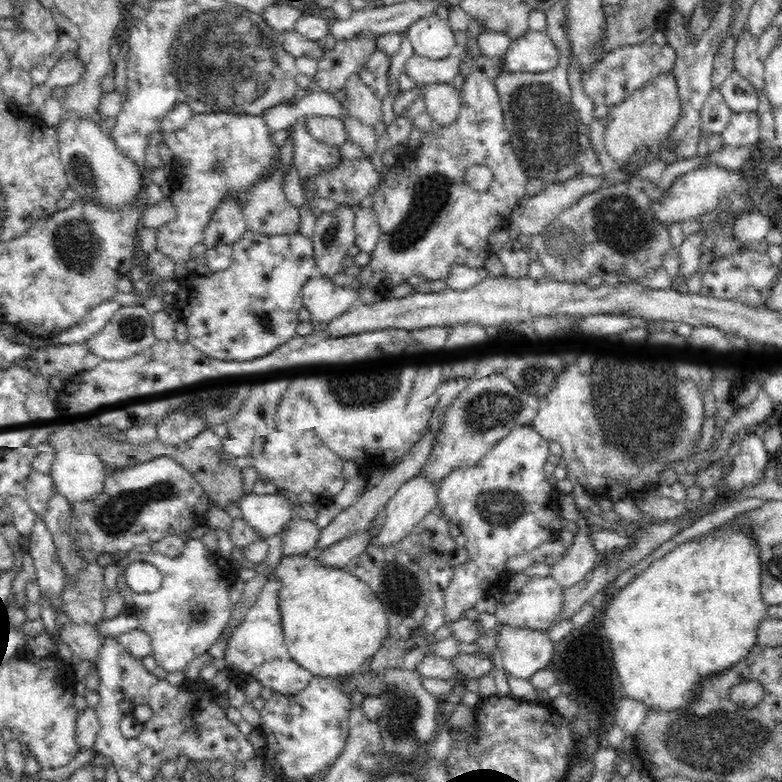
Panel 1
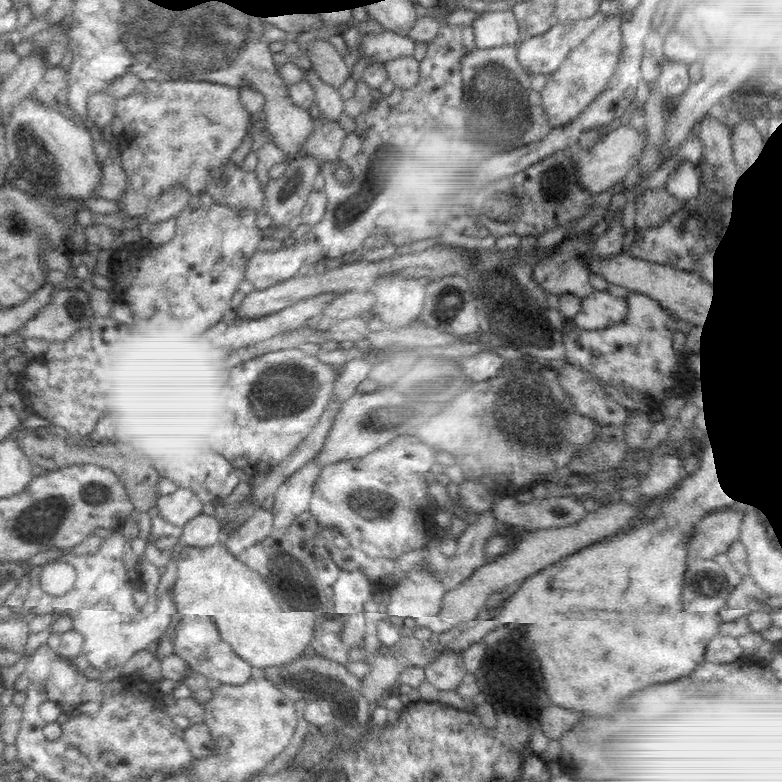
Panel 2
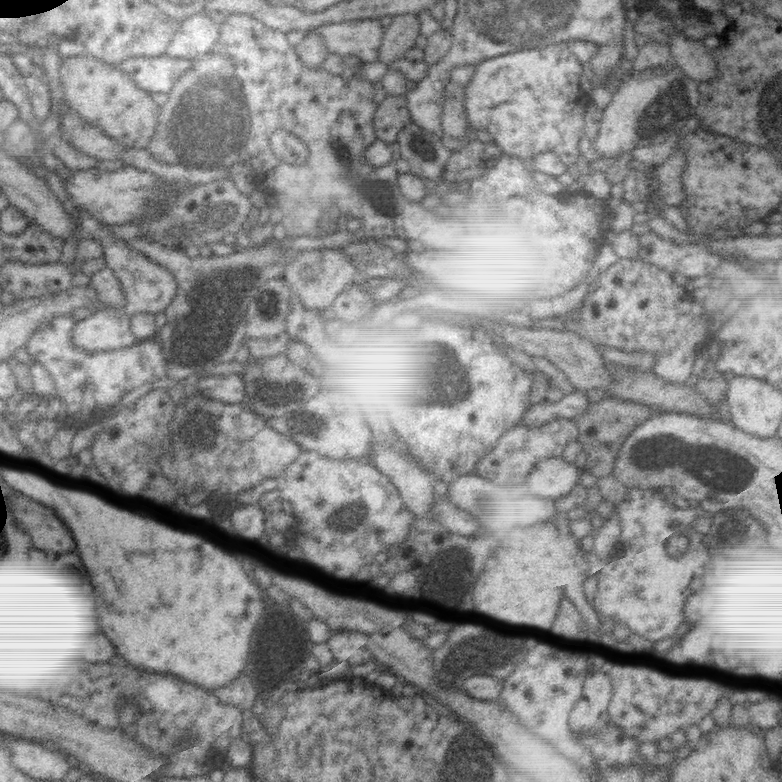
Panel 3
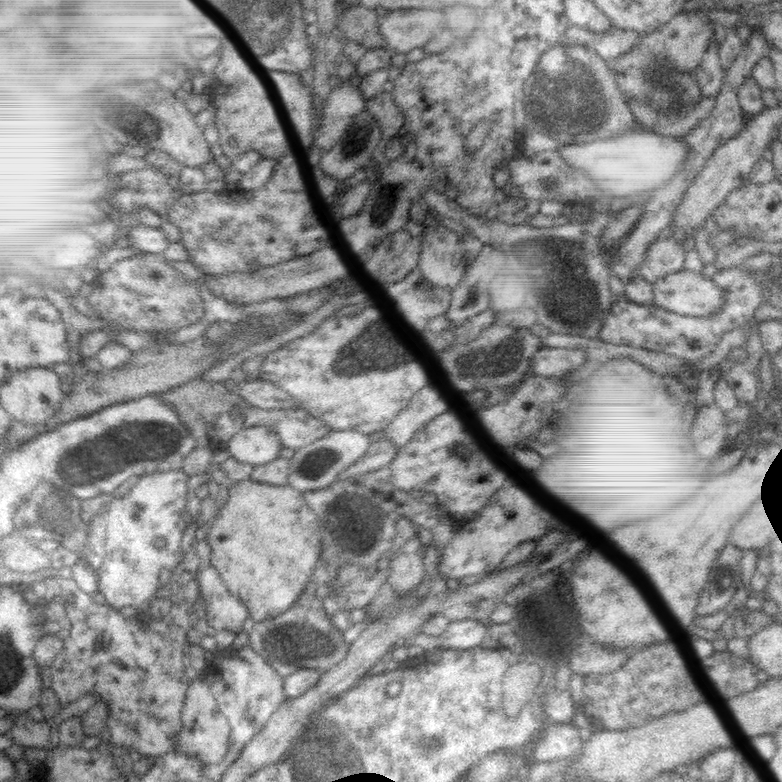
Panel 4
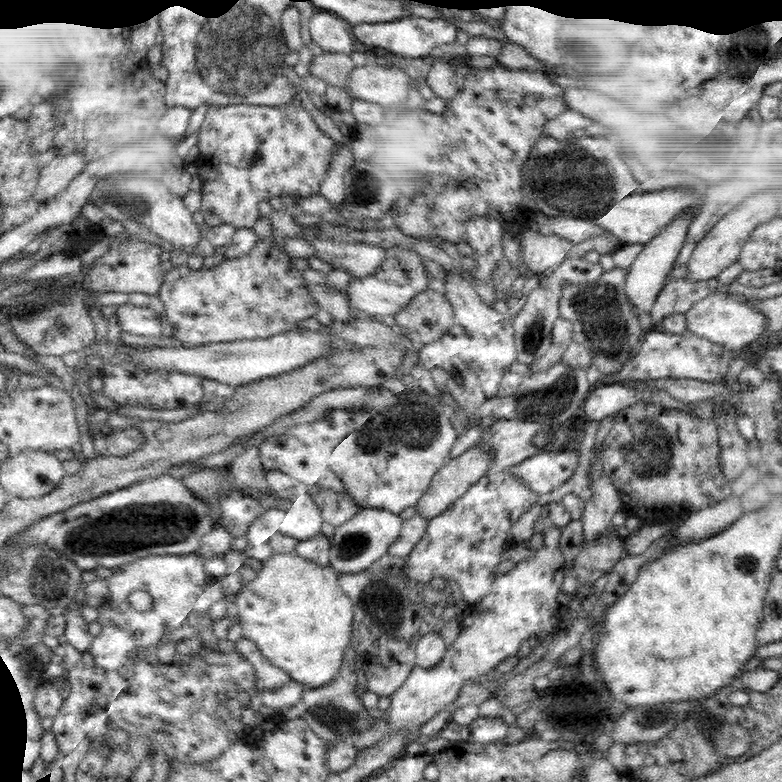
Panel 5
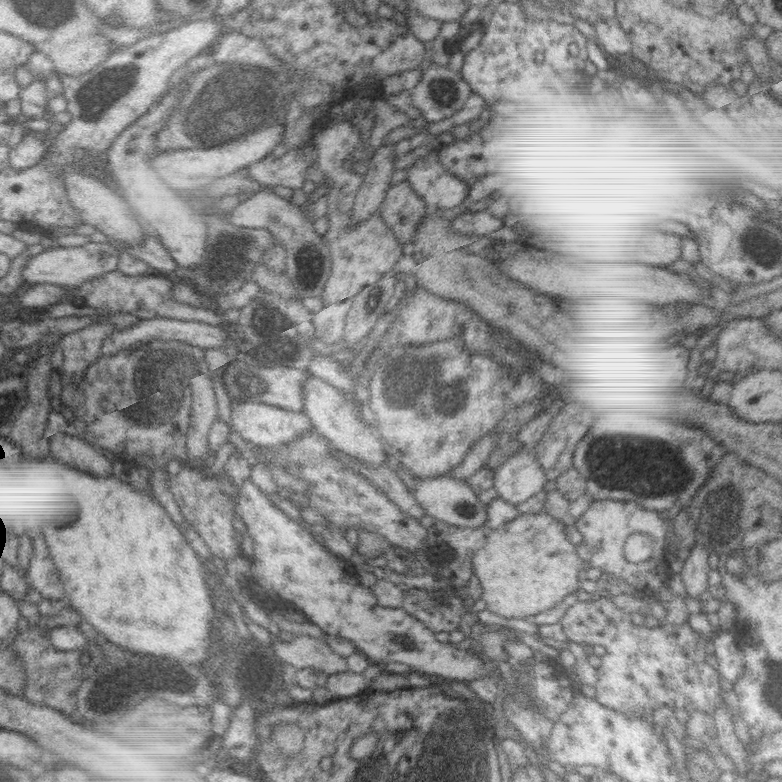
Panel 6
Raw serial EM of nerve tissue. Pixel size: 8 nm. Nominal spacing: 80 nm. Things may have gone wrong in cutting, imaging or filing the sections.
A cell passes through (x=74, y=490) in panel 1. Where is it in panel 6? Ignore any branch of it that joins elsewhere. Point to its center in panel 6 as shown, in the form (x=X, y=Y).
(x=765, y=397)

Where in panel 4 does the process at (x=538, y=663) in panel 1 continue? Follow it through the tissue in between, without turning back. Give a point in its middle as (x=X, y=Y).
(x=466, y=634)

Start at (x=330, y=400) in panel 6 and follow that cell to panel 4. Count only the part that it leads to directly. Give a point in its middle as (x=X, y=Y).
(x=431, y=402)

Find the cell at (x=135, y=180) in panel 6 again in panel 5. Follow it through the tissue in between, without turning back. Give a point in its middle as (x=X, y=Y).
(x=645, y=279)

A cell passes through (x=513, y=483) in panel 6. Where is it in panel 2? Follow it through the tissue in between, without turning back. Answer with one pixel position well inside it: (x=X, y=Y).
(x=178, y=509)

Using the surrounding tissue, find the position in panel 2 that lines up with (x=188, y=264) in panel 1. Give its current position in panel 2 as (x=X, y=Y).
(x=132, y=239)

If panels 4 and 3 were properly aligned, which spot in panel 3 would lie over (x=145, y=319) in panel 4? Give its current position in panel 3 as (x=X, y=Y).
(x=641, y=332)

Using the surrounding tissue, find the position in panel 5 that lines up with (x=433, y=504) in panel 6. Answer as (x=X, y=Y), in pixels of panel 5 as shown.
(x=384, y=540)

